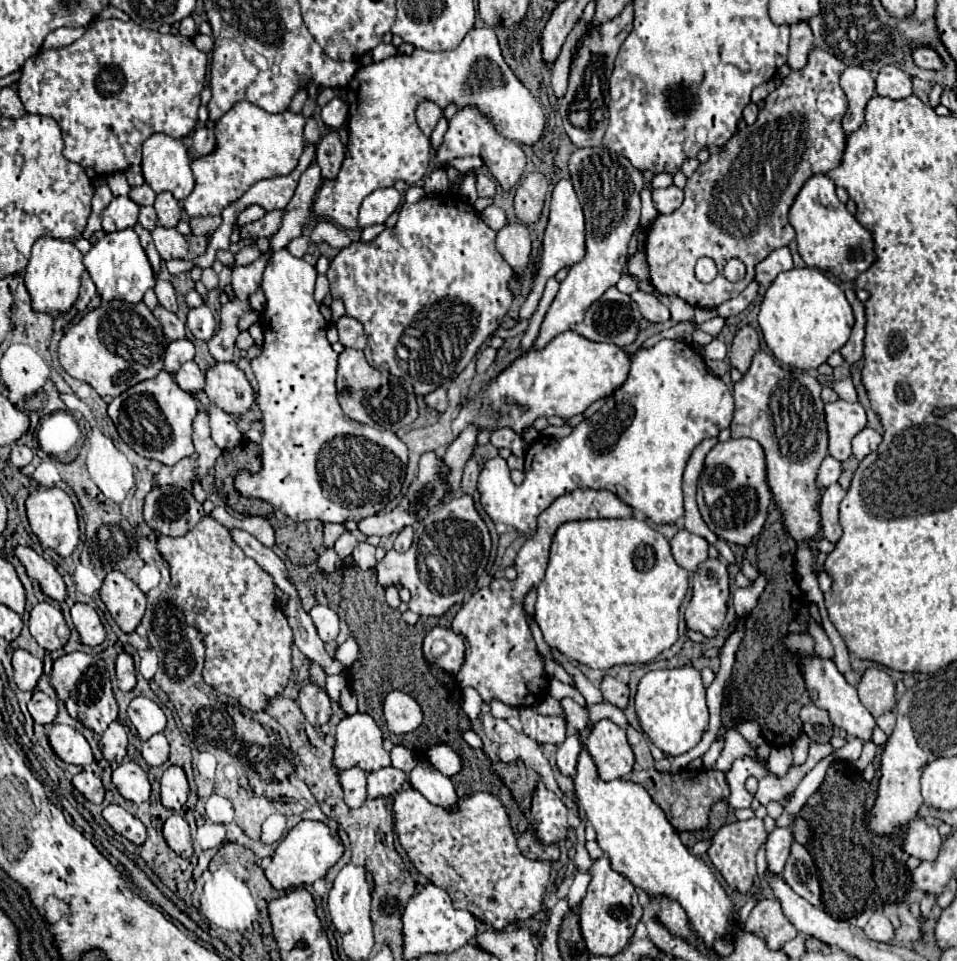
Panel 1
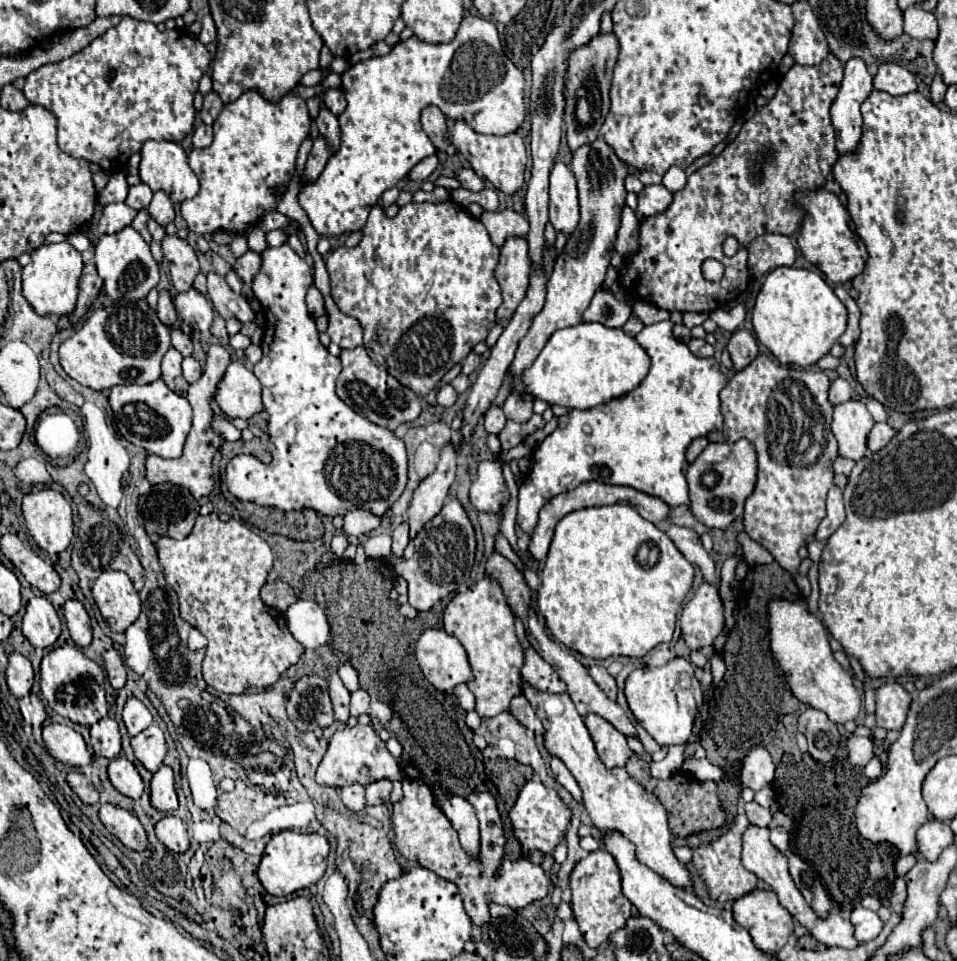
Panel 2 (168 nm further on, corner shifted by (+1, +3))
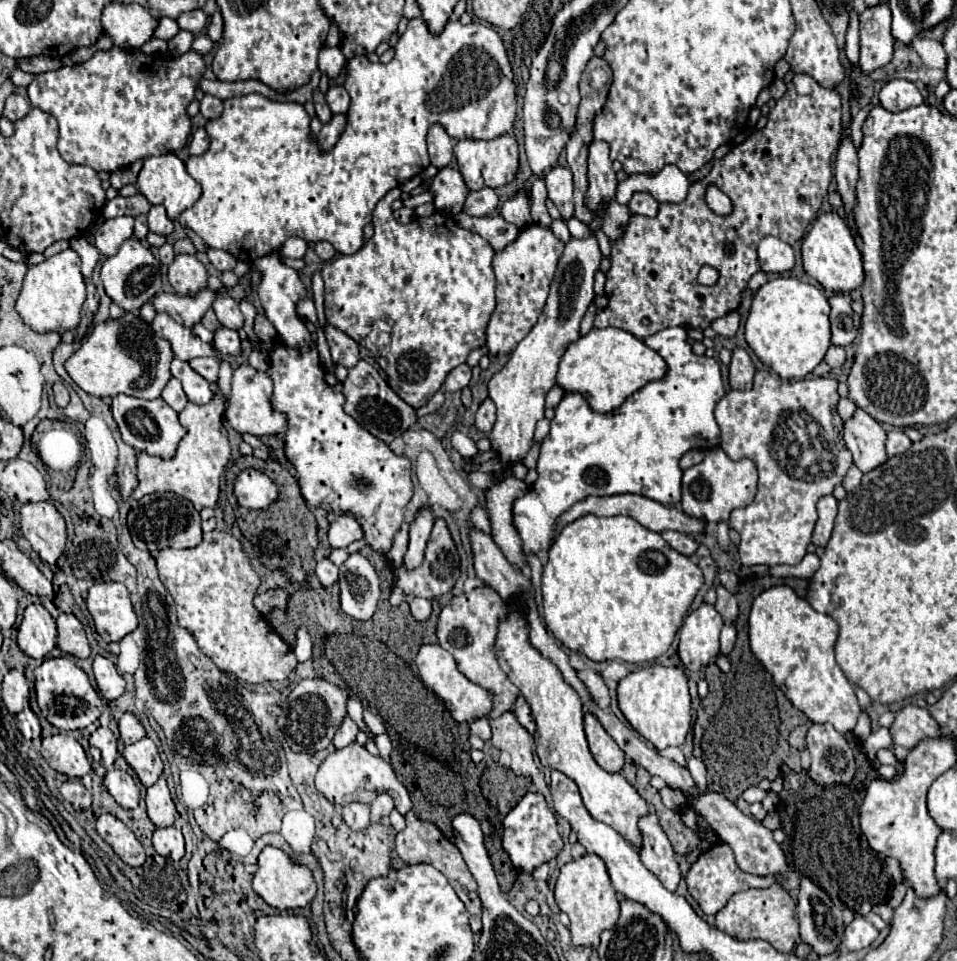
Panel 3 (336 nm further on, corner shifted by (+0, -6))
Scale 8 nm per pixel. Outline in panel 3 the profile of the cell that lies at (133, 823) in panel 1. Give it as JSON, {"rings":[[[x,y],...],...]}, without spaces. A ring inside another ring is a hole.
{"rings":[[[104,813],[96,821],[98,835],[114,849],[114,853],[130,867],[142,867],[144,865],[144,847],[134,837],[134,833],[114,815]]]}

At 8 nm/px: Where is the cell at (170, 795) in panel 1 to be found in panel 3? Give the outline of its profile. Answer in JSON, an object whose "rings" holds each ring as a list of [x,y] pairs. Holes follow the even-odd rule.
{"rings":[[[160,777],[154,785],[146,789],[146,809],[148,817],[156,827],[170,827],[176,819],[176,807],[170,797],[166,779]]]}

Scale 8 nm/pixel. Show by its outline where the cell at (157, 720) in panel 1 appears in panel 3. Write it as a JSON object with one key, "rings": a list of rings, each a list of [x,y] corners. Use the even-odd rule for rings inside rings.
{"rings":[[[124,713],[122,719],[120,719],[120,739],[124,741],[124,745],[136,743],[136,741],[140,741],[144,735],[146,735],[146,731],[144,731],[144,727],[140,725],[138,717],[132,715],[132,713]]]}

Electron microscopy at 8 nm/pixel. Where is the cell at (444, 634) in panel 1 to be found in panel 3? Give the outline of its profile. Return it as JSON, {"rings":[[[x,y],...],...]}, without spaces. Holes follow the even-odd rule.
{"rings":[[[422,645],[418,655],[416,655],[416,667],[418,667],[418,675],[422,679],[422,683],[426,687],[430,687],[446,705],[446,709],[450,711],[452,719],[458,723],[472,723],[480,717],[488,717],[492,711],[492,703],[494,703],[494,693],[490,689],[484,689],[472,681],[468,681],[456,667],[454,657],[442,649],[440,645]]]}

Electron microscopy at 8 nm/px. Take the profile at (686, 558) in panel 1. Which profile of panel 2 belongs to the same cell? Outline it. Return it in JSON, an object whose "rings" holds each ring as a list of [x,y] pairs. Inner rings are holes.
{"rings":[[[671,526],[667,530],[667,536],[673,540],[673,544],[677,546],[677,550],[693,564],[699,566],[703,572],[703,578],[711,584],[715,584],[715,564],[711,560],[711,556],[705,552],[699,536],[689,530],[689,528],[681,528],[681,526]]]}

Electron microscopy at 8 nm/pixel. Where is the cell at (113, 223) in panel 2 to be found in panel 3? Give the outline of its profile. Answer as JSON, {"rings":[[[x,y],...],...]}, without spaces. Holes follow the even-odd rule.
{"rings":[[[114,217],[104,221],[96,231],[96,247],[102,255],[112,257],[120,245],[132,237],[134,219],[132,217]]]}

